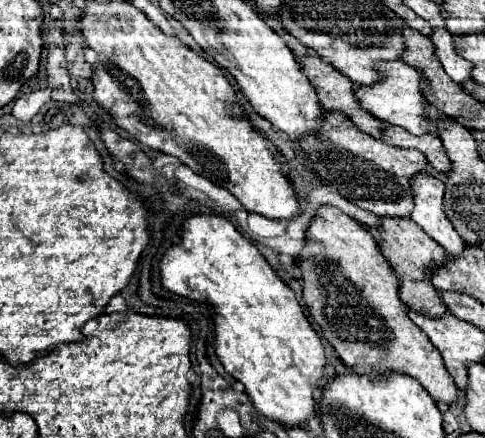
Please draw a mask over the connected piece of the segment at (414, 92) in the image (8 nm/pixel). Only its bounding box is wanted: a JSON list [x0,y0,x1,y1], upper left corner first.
[355,60,431,136]

